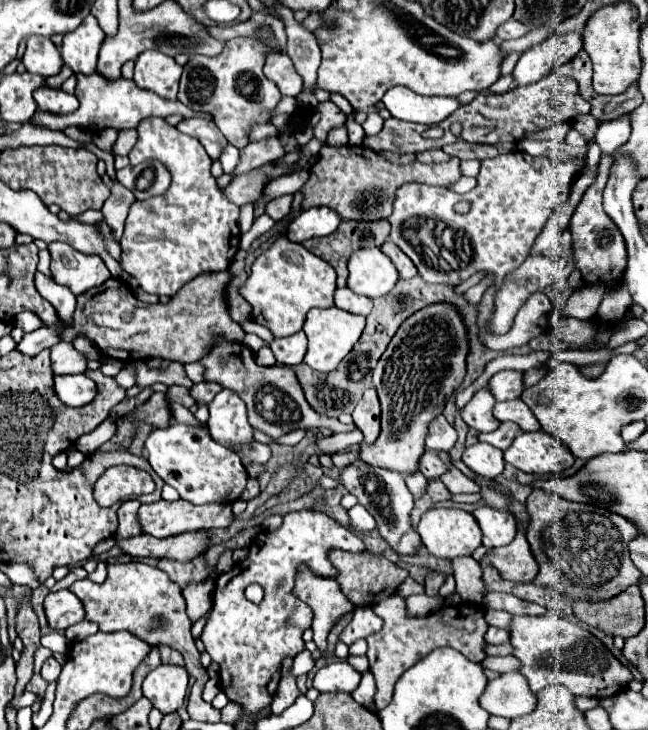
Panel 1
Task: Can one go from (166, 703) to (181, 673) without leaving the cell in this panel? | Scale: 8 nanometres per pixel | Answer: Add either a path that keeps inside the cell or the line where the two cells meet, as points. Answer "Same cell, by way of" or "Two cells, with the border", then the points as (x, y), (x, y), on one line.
Same cell, by way of (161, 696)

